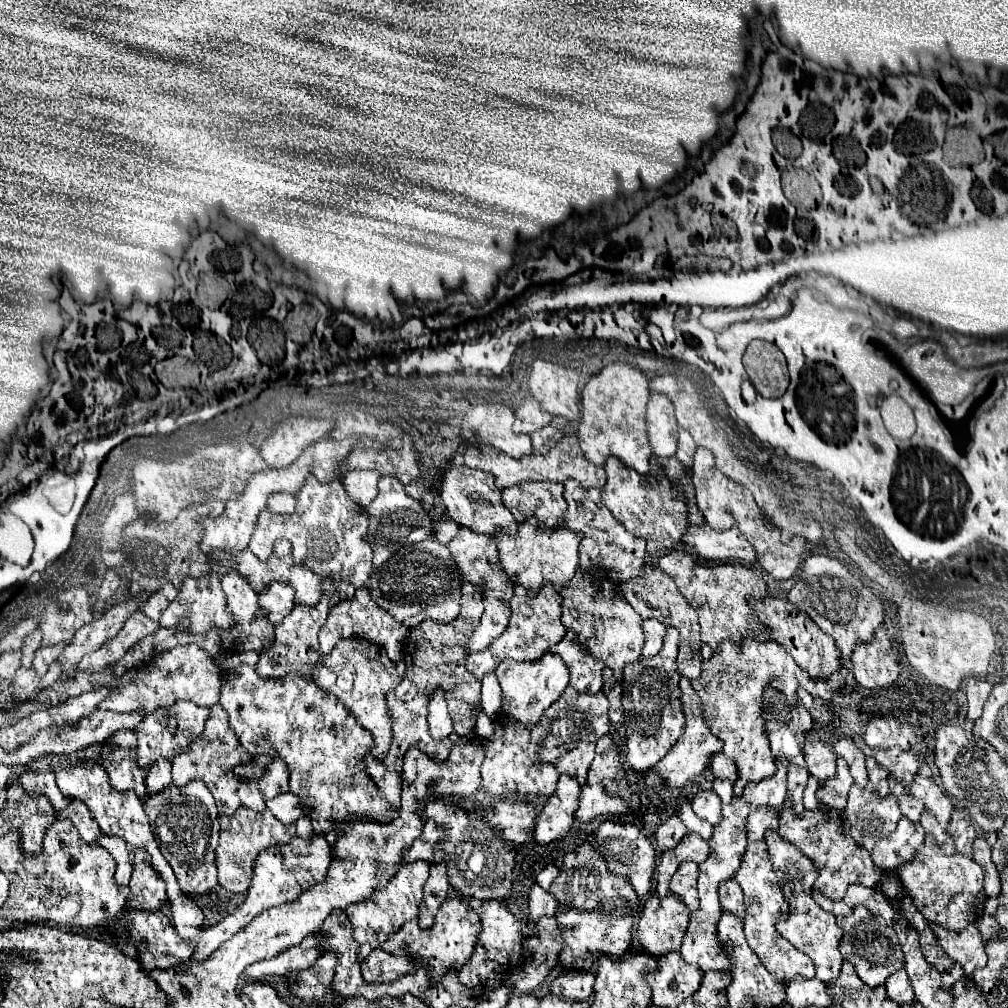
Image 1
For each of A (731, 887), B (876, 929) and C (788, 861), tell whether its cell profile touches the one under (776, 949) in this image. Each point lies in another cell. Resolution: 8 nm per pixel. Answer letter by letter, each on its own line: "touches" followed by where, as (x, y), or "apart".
A: touches (742, 893)
B: apart
C: touches (787, 904)

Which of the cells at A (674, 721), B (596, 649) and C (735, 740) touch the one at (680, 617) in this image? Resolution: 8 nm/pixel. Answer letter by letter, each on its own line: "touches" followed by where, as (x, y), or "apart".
A: touches (678, 648)
B: touches (629, 602)
C: touches (701, 671)

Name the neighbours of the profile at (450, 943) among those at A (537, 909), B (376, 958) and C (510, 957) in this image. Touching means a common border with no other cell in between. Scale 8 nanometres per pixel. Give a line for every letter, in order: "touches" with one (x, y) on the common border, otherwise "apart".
A: apart
B: touches (390, 952)
C: touches (477, 917)

